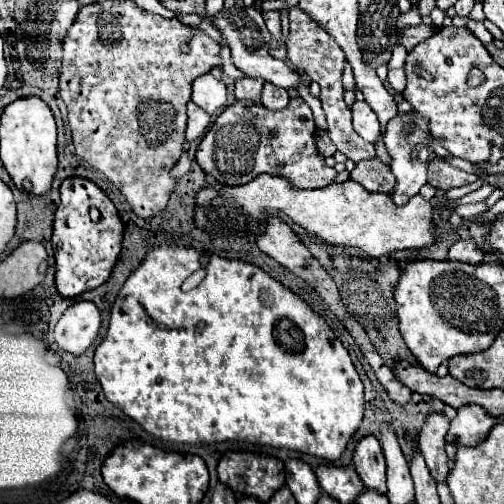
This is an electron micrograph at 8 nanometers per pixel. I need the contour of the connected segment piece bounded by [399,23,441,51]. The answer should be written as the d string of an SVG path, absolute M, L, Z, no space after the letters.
M417 25L417 27L405 27L403 31L401 31L401 35L399 35L399 43L407 49L407 51L411 51L417 43L421 43L423 39L429 39L435 31L439 31L441 27L435 27L435 25Z

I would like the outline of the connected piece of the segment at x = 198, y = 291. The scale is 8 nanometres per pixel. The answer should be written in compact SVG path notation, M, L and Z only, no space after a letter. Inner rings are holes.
M161 243L155 245L141 265L131 273L131 277L121 287L113 309L111 309L111 321L105 339L95 349L95 375L103 387L105 397L119 407L125 415L135 419L145 431L151 435L167 441L167 443L219 443L219 441L247 441L247 443L261 443L271 447L287 447L301 453L309 453L321 459L339 459L345 451L347 443L355 435L357 427L363 419L363 383L359 379L359 373L353 367L353 361L347 353L347 349L341 345L341 341L333 335L325 319L315 313L299 295L295 295L291 289L283 287L279 281L275 281L269 273L259 269L253 263L245 263L241 259L225 259L219 255L209 255L209 259L201 259L201 251L185 245L169 245ZM201 263L207 263L207 277L191 291L181 291L183 281L195 273Z

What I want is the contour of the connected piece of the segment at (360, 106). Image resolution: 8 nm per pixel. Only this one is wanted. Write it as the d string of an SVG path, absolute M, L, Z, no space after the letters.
M355 101L351 105L351 111L353 111L353 129L357 131L357 135L361 135L369 143L375 143L375 139L379 139L381 135L381 125L375 111L371 111L371 107L365 101Z

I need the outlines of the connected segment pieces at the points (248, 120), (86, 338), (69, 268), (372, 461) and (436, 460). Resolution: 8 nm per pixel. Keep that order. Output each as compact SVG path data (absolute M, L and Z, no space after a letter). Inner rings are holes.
M295 97L289 101L289 105L281 111L269 111L261 103L239 103L235 101L229 105L213 123L209 133L203 137L199 149L197 149L197 163L201 169L209 175L213 175L219 183L227 185L243 185L255 179L257 175L269 173L277 177L289 179L295 187L299 189L321 189L333 183L337 171L333 167L325 165L325 159L319 155L315 147L315 123L313 123L313 113L309 105L301 99Z
M75 301L67 307L55 325L55 343L73 355L83 355L95 341L101 327L101 315L93 301Z
M67 177L61 183L59 193L61 201L55 211L53 237L51 237L57 261L55 285L63 297L75 297L83 291L103 285L109 279L121 251L123 223L111 199L89 179ZM91 207L97 207L101 211L101 219L97 223L93 223L89 217Z
M367 435L361 441L357 441L353 465L365 487L385 493L385 457L375 435Z
M433 411L419 431L419 449L435 481L445 481L449 473L447 455L445 455L447 429L449 429L449 419L441 411Z

